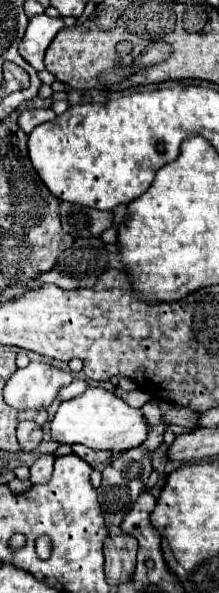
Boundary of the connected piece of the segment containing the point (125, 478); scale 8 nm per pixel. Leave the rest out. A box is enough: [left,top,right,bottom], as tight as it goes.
[98,447,152,513]

